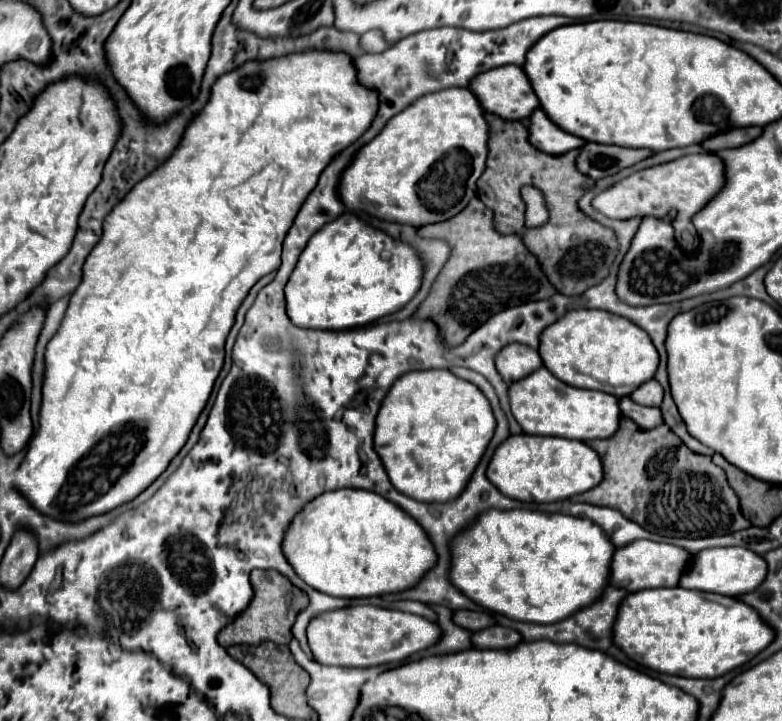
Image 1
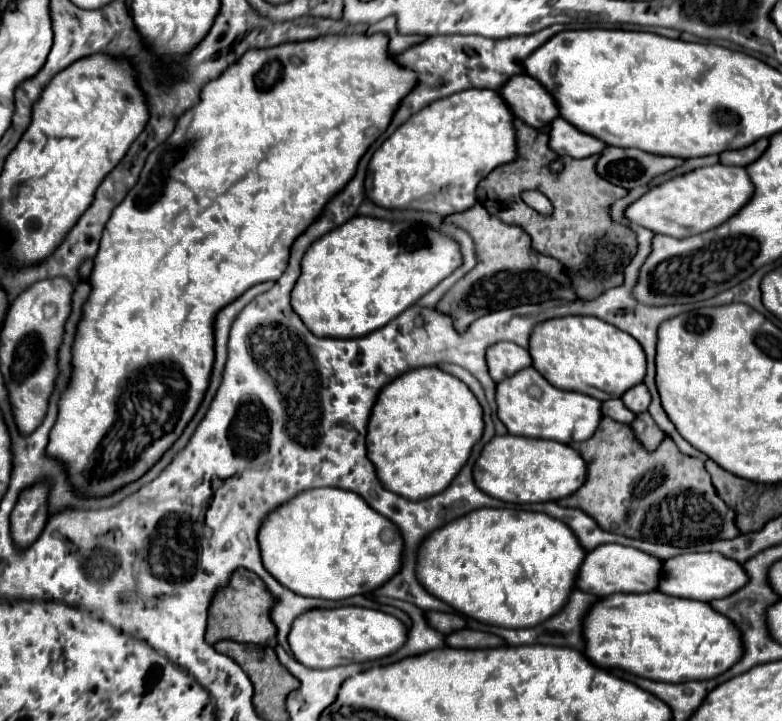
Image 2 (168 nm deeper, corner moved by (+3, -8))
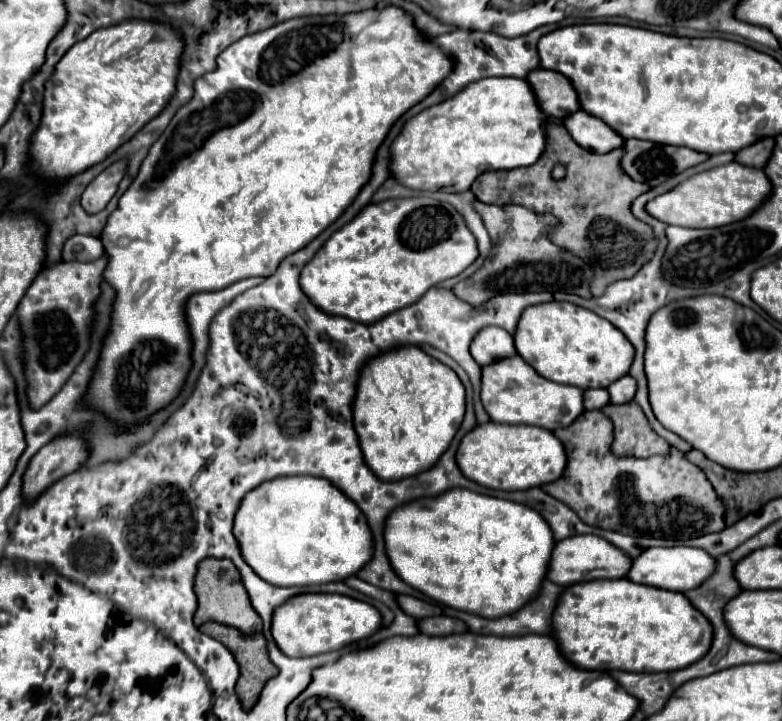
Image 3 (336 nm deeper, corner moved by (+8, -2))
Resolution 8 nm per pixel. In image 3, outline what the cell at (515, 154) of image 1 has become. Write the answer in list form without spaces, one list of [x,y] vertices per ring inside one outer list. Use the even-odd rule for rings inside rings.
[[[546,122],[544,130],[546,148],[532,166],[484,172],[478,176],[478,180],[474,180],[472,192],[480,202],[486,204],[520,204],[536,214],[556,216],[558,226],[550,232],[550,240],[556,246],[562,246],[588,262],[598,252],[598,274],[594,274],[594,280],[590,282],[590,292],[594,298],[598,298],[614,280],[634,276],[656,250],[658,242],[652,228],[630,214],[632,200],[650,186],[630,180],[622,168],[618,168],[618,150],[610,150],[606,154],[588,152],[572,142],[560,122]],[[556,162],[566,166],[566,176],[560,182],[550,178],[550,170]]]

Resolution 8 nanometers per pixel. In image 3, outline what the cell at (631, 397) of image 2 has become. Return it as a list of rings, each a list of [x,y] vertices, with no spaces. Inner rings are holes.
[[[624,376],[624,378],[616,380],[614,384],[610,384],[608,392],[610,392],[612,404],[626,404],[626,402],[634,400],[634,396],[636,396],[636,380],[632,376]]]

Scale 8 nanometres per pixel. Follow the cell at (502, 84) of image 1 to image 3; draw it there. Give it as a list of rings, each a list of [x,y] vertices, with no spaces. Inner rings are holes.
[[[536,68],[526,76],[526,80],[528,80],[528,84],[536,96],[540,110],[546,116],[562,120],[570,112],[576,112],[580,108],[578,96],[576,96],[572,84],[562,74]]]

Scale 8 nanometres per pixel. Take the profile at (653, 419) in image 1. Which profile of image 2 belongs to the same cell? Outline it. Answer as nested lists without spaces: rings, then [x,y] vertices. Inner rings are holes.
[[[605,400],[605,402],[601,404],[601,412],[603,412],[605,416],[617,420],[617,422],[623,422],[623,424],[631,424],[633,418],[635,418],[635,414],[633,414],[631,410],[627,410],[621,400]]]

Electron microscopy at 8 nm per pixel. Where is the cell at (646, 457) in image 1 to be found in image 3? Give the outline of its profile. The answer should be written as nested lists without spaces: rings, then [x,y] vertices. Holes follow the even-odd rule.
[[[600,410],[580,414],[570,428],[554,434],[562,440],[568,454],[566,478],[542,490],[574,508],[586,524],[628,536],[668,540],[690,540],[726,528],[722,500],[704,472],[688,462],[678,448],[650,458],[616,456],[610,448],[614,442],[612,424]]]

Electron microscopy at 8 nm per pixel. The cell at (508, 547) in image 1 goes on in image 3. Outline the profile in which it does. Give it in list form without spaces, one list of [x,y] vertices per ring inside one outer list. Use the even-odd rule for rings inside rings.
[[[454,488],[454,492],[438,500],[416,500],[406,508],[398,508],[398,512],[392,512],[390,520],[386,520],[384,538],[390,564],[394,564],[394,570],[406,584],[444,606],[484,618],[514,614],[538,598],[556,544],[546,520],[530,506],[476,494],[466,488]]]

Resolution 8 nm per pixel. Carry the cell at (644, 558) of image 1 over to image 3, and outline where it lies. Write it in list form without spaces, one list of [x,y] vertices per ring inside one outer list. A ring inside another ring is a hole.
[[[582,534],[582,536],[572,536],[570,540],[556,542],[550,560],[548,580],[554,580],[554,584],[572,586],[588,582],[592,578],[626,578],[630,568],[632,568],[632,558],[626,552],[622,552],[620,548],[616,548],[614,544],[596,534]]]

